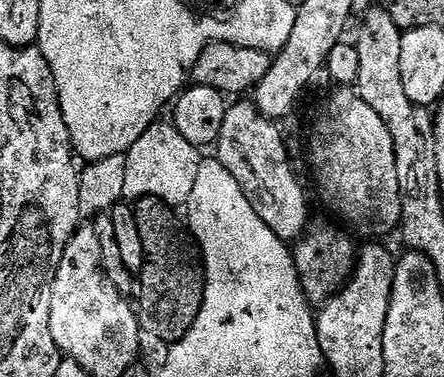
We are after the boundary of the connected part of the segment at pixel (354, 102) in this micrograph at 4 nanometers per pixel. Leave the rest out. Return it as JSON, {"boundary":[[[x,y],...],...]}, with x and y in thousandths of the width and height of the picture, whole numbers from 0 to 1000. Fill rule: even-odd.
{"boundary":[[[761,231],[698,353],[698,459],[725,533],[770,586],[824,618],[878,618],[905,594],[892,390],[865,316],[795,233]]]}

